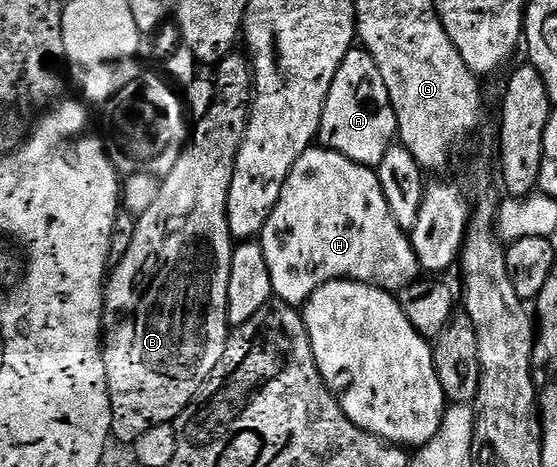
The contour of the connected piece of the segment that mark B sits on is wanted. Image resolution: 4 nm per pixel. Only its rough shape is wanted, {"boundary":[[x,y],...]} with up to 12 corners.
{"boundary":[[254,62],[216,65],[105,285],[115,436],[202,395],[231,335],[227,202]]}

